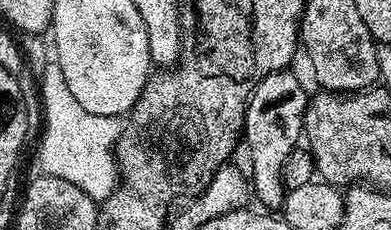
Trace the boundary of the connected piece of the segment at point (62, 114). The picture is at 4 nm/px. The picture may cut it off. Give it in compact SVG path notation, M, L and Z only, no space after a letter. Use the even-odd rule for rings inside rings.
M49 61L38 81L40 101L44 105L44 129L40 139L40 168L50 177L62 177L70 185L78 185L91 199L103 201L112 196L118 186L116 142L124 128L121 116L86 113L66 85L66 73L59 62Z

